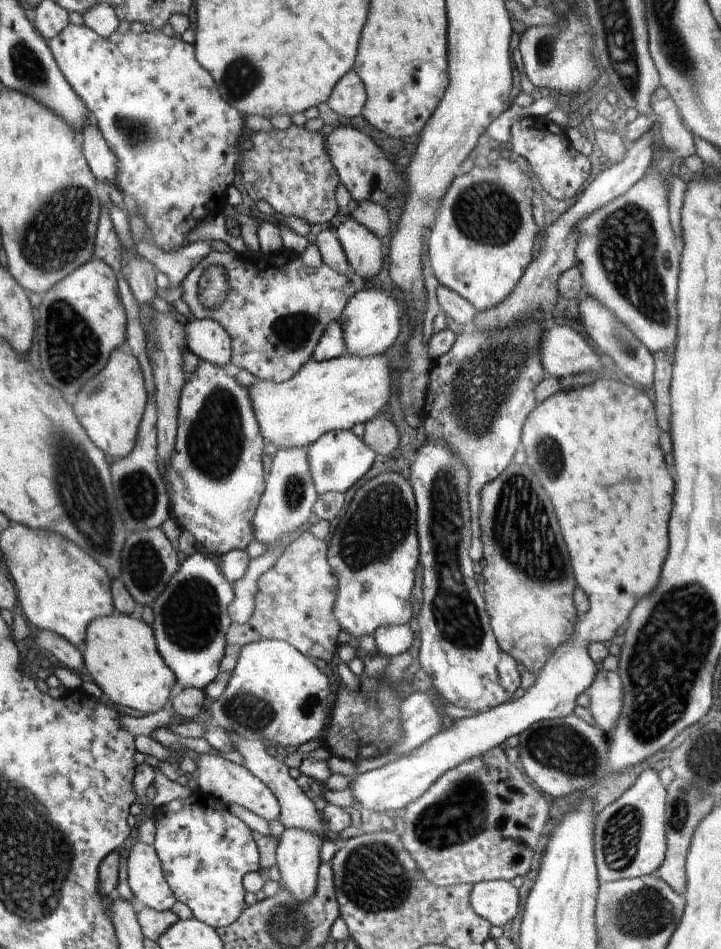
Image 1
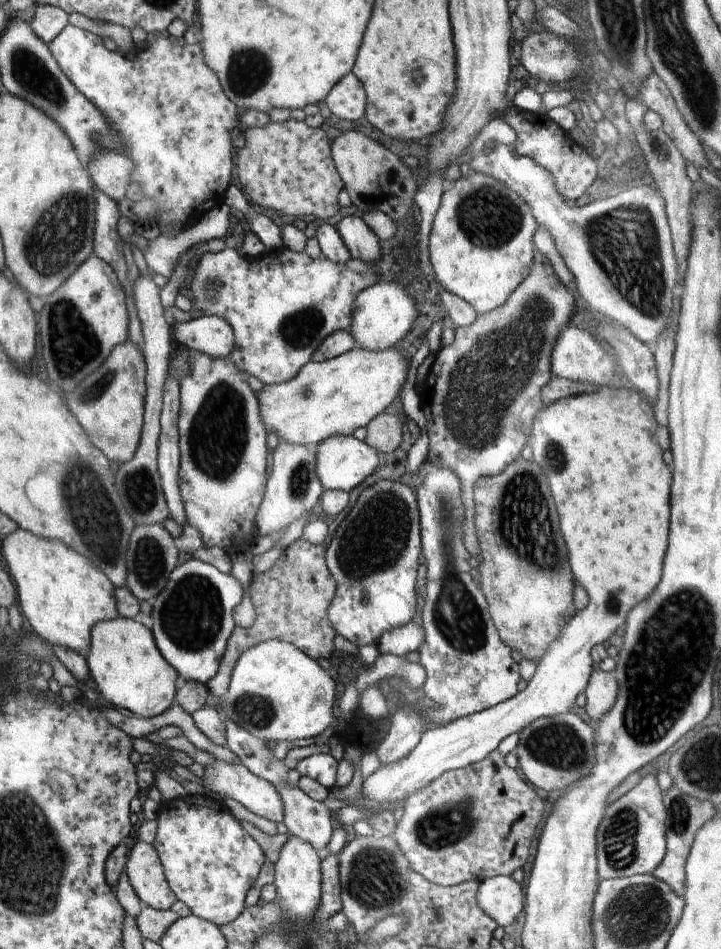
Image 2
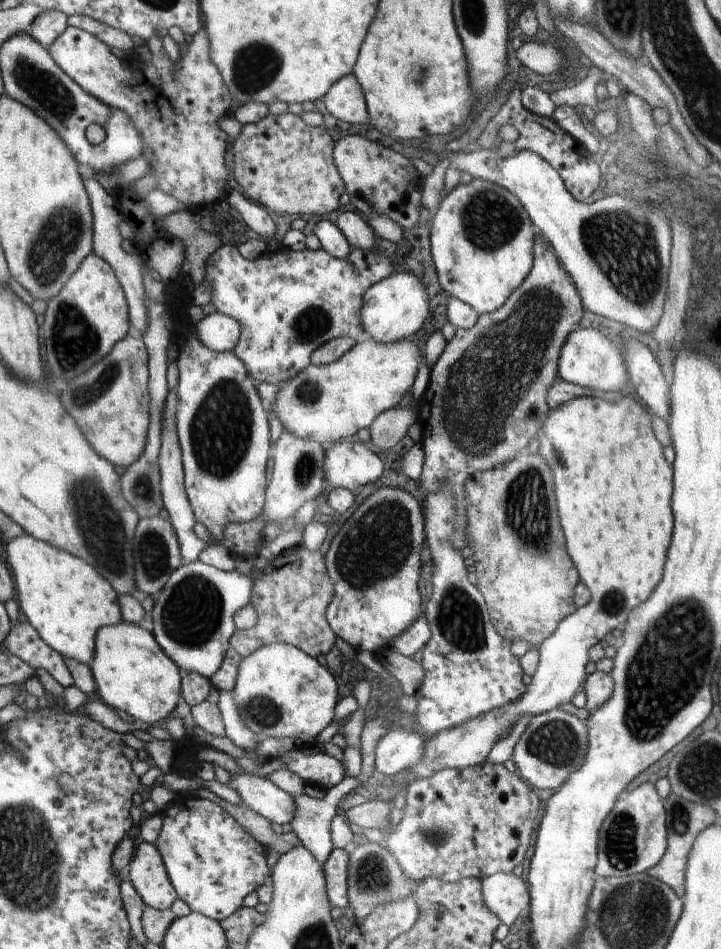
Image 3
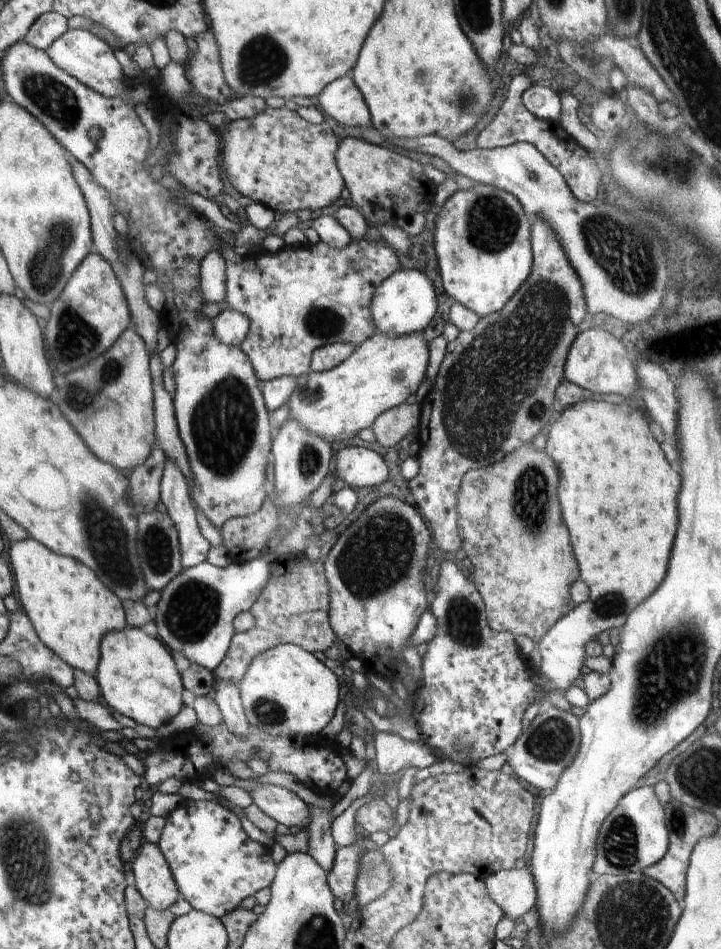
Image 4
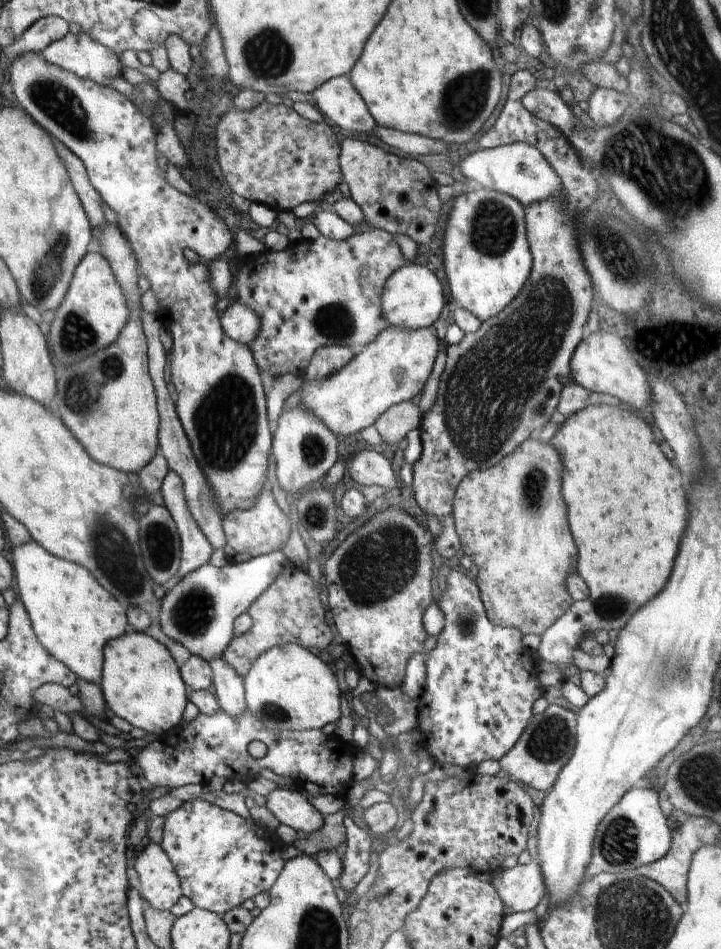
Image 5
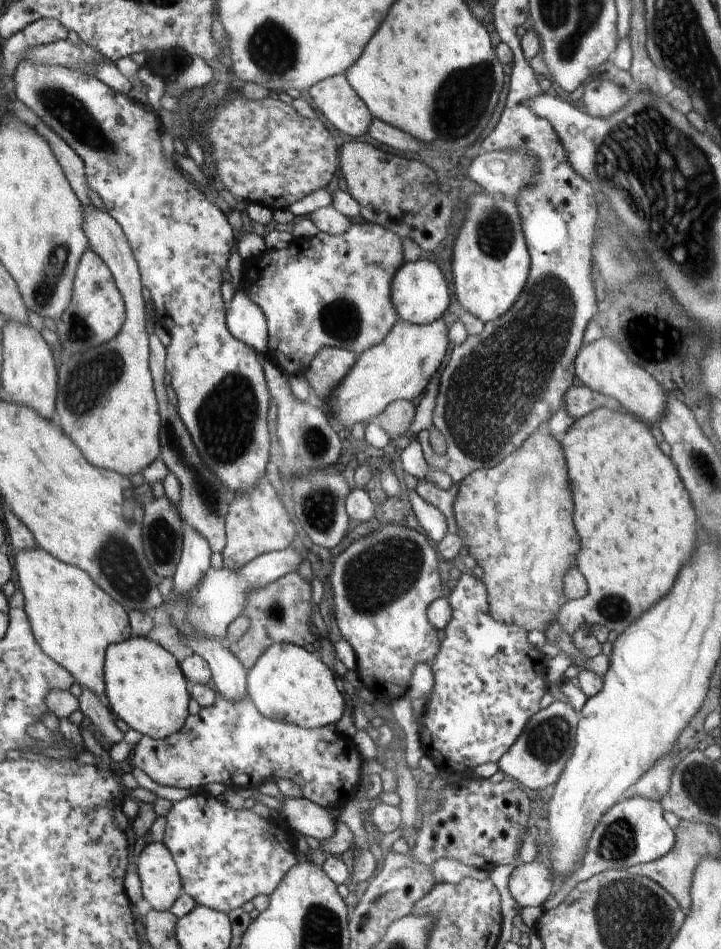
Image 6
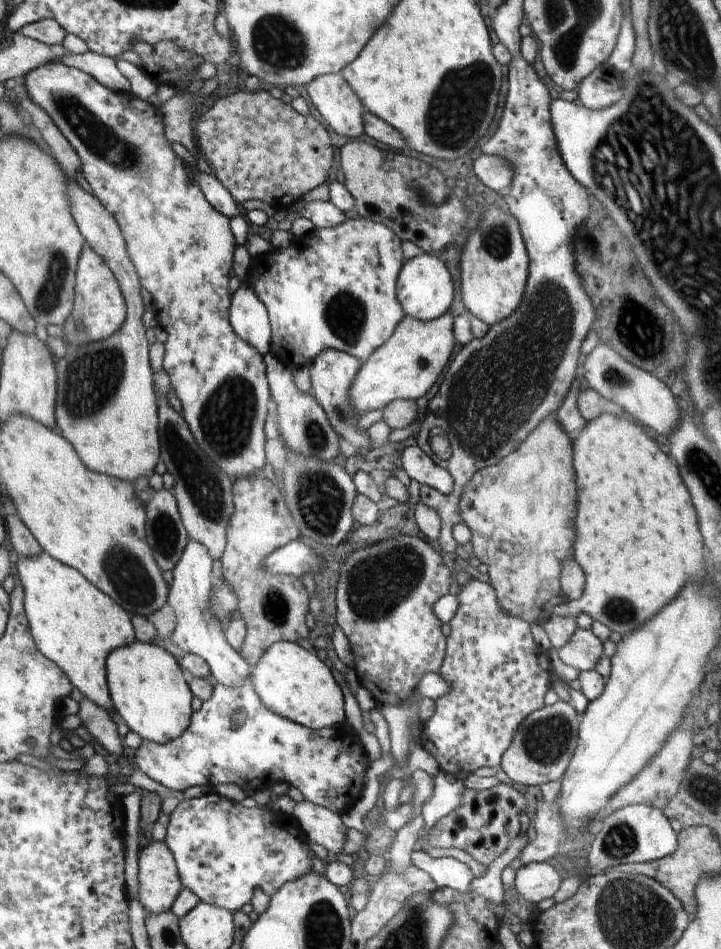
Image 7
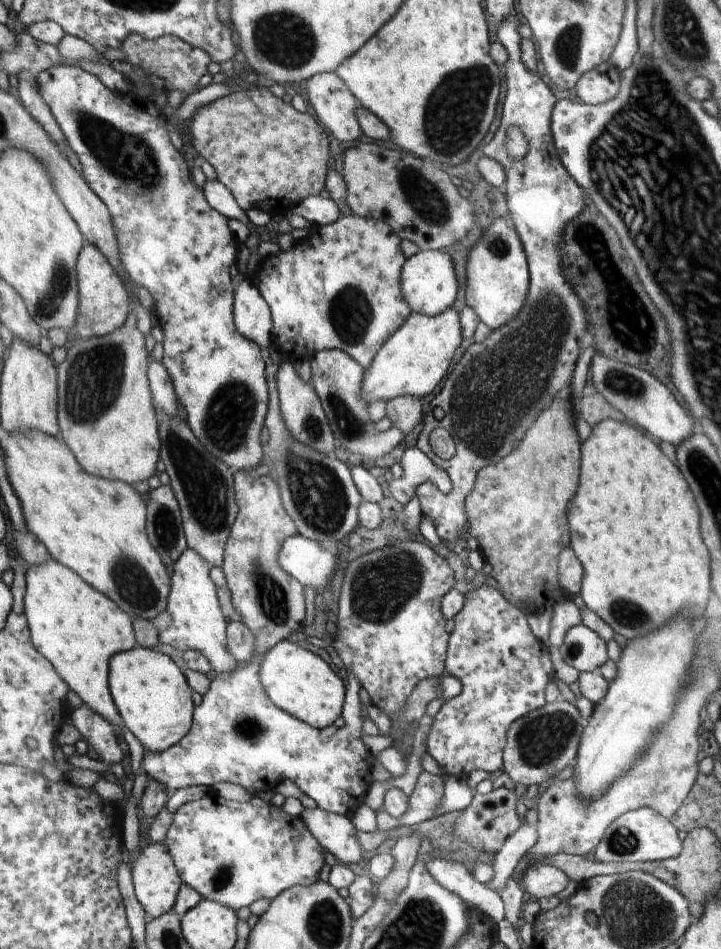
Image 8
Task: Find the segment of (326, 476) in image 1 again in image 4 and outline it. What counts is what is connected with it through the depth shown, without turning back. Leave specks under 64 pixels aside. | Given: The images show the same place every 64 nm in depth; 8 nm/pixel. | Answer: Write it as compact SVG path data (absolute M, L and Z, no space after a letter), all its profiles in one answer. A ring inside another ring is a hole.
M350 445L334 452L331 474L351 488L370 488L386 482L388 469L376 451Z

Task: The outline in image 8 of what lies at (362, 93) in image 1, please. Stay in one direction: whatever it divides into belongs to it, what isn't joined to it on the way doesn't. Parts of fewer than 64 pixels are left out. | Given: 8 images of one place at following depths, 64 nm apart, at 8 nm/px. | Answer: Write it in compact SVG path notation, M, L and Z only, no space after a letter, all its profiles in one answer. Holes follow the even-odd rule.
M315 74L306 81L305 88L318 121L334 138L340 142L354 142L362 136L356 118L358 102L338 74Z

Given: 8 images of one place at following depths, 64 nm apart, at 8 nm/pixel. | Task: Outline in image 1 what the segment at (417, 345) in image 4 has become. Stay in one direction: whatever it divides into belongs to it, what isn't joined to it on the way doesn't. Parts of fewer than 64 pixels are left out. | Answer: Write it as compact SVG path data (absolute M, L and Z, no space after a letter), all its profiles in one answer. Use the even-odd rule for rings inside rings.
M344 354L329 361L310 359L302 365L296 376L286 382L277 383L255 378L253 384L247 387L248 398L265 443L272 443L278 449L304 448L316 442L322 434L332 430L351 430L356 424L364 425L372 417L385 413L393 385L393 371L390 368L390 360L384 354L364 358Z

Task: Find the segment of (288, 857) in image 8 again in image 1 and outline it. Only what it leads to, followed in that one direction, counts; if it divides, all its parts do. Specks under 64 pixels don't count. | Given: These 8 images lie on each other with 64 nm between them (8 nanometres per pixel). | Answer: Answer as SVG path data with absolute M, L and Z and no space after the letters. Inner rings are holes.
M200 791L158 806L152 819L156 826L152 845L176 900L186 904L193 916L208 926L217 929L232 924L247 907L242 878L260 869L254 830L234 816L227 803Z

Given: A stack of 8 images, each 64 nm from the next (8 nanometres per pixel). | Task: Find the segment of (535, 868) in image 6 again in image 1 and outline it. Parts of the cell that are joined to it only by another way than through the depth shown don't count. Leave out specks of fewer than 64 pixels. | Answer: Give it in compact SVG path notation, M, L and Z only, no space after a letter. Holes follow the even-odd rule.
M506 880L477 882L470 892L470 906L474 912L503 928L518 914L518 889Z

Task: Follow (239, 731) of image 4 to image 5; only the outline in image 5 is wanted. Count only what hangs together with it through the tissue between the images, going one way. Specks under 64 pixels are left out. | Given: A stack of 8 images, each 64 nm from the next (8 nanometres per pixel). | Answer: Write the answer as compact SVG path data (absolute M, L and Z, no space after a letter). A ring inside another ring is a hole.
M224 658L210 660L209 666L213 674L214 694L219 707L228 716L240 716L244 712L246 701L244 698L243 676L238 676L232 666L224 662Z

